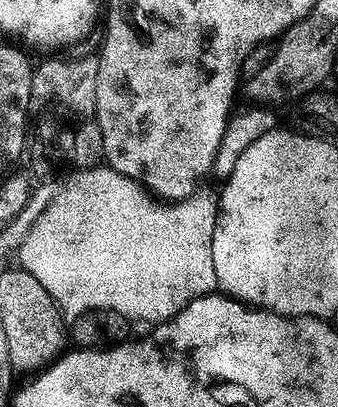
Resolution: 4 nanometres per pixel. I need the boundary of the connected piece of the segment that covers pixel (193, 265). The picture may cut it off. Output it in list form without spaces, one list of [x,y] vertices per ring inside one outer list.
[[[98,164],[90,168],[83,168],[80,174],[73,175],[64,184],[60,194],[58,191],[52,197],[49,208],[45,208],[45,212],[41,212],[41,216],[37,216],[37,224],[33,224],[33,232],[29,232],[29,236],[25,236],[25,244],[21,244],[19,249],[18,265],[33,276],[37,276],[37,284],[41,284],[41,288],[45,288],[45,292],[49,294],[58,307],[60,315],[67,317],[68,314],[68,319],[80,318],[87,310],[112,310],[113,312],[121,312],[121,316],[125,316],[128,320],[140,318],[141,321],[147,322],[146,324],[164,322],[177,316],[177,312],[181,312],[193,300],[206,294],[214,294],[217,290],[217,272],[213,268],[213,248],[211,245],[213,244],[213,228],[219,215],[219,208],[214,193],[203,193],[196,192],[190,198],[182,199],[178,204],[167,204],[164,205],[165,208],[158,209],[155,206],[147,206],[146,200],[142,198],[144,195],[136,183],[122,177],[106,165]]]

